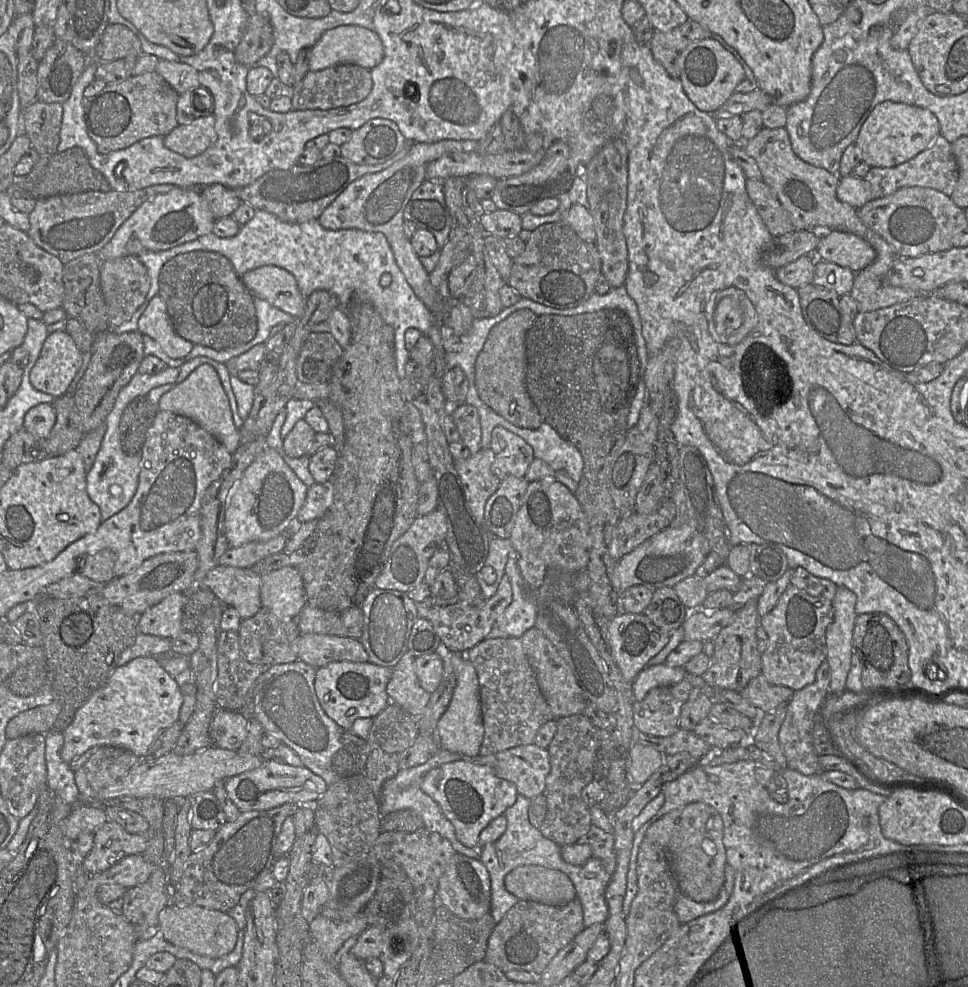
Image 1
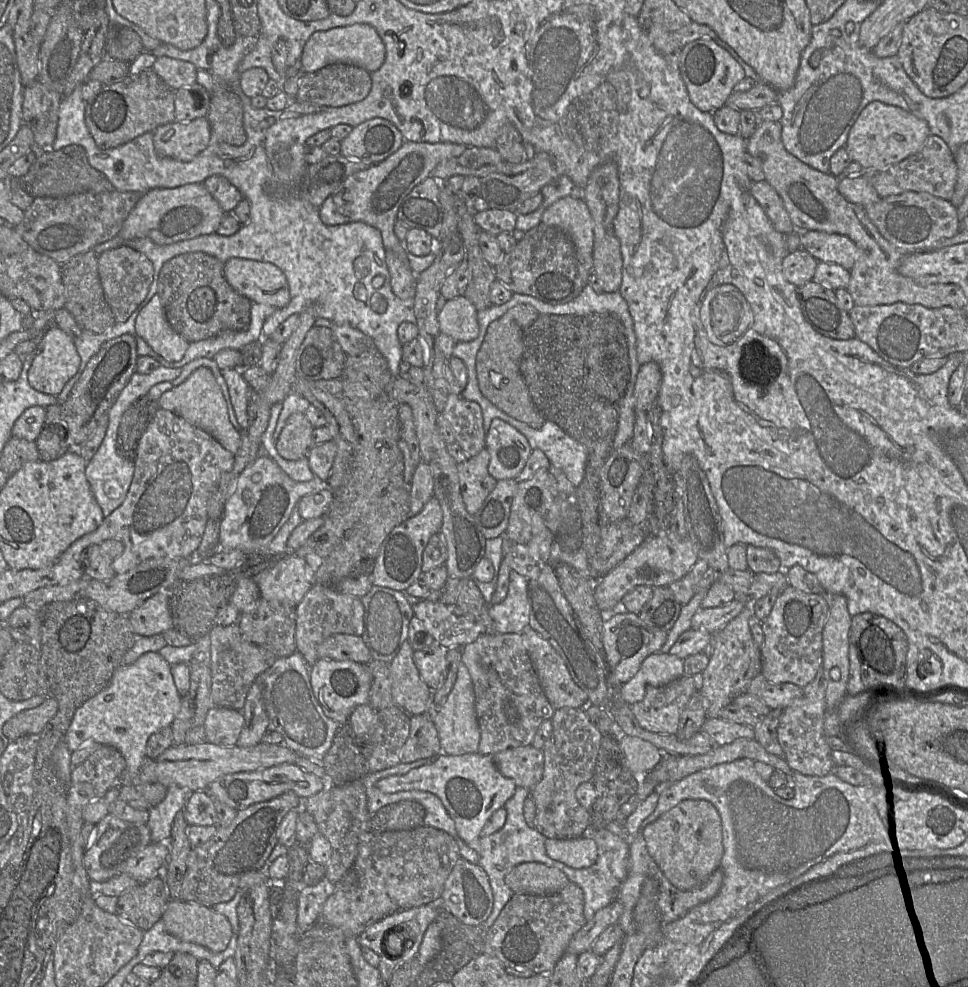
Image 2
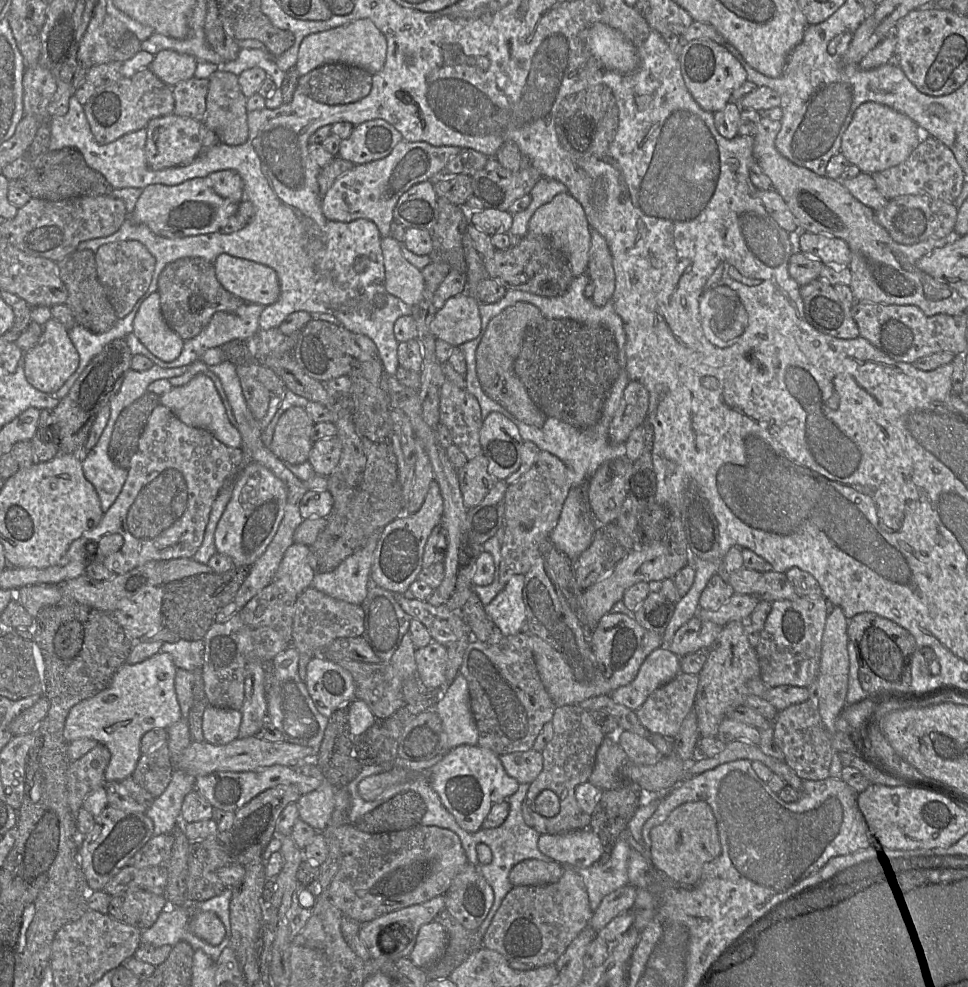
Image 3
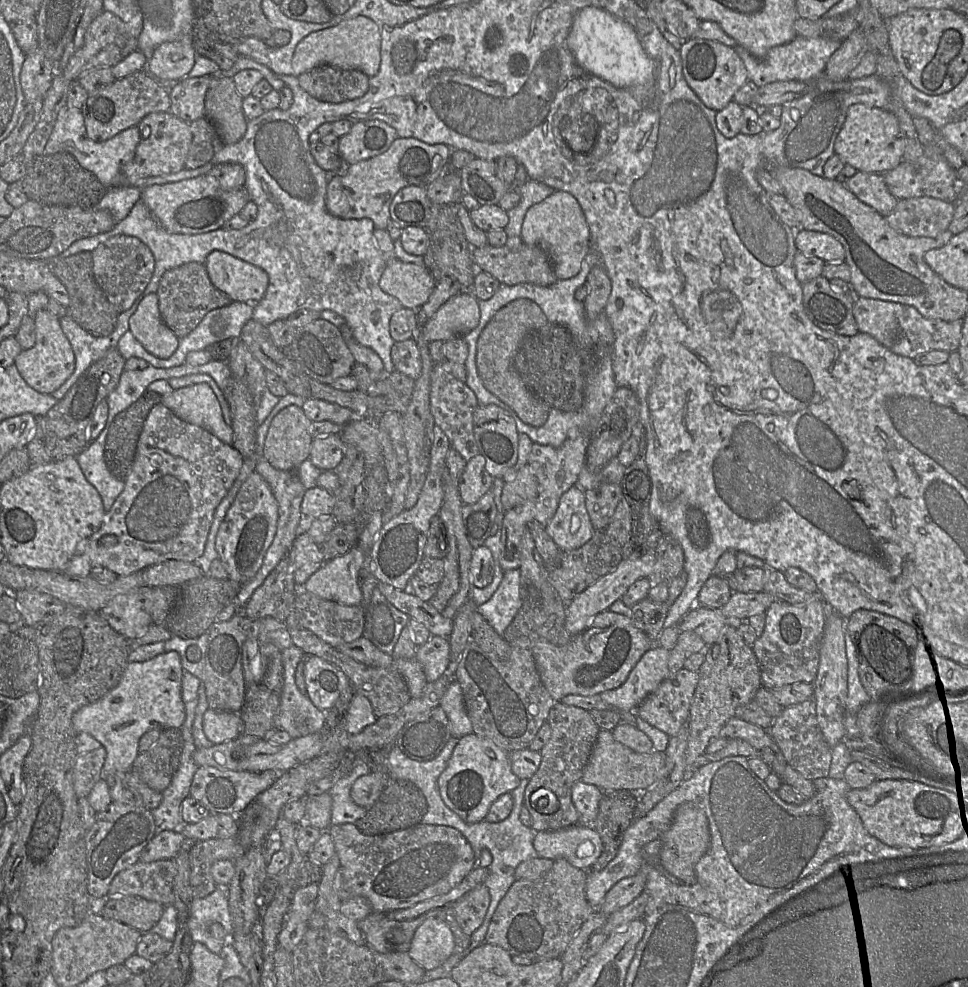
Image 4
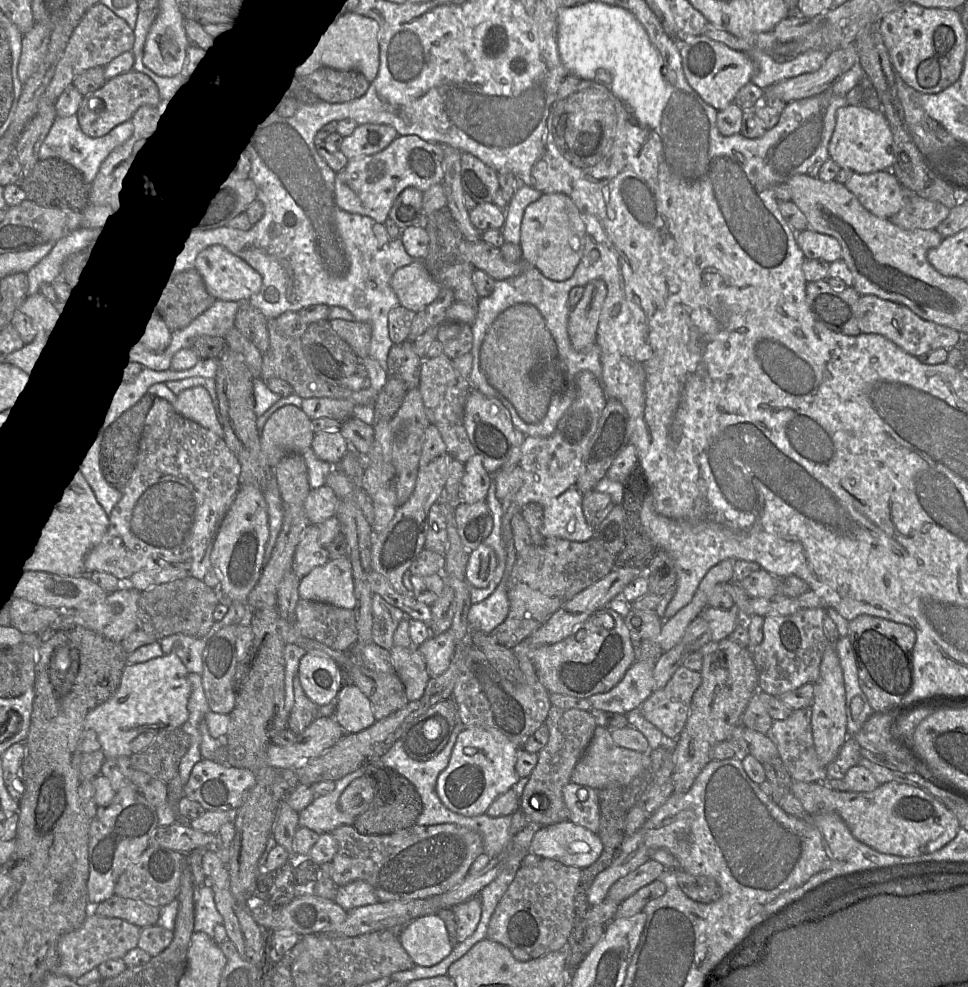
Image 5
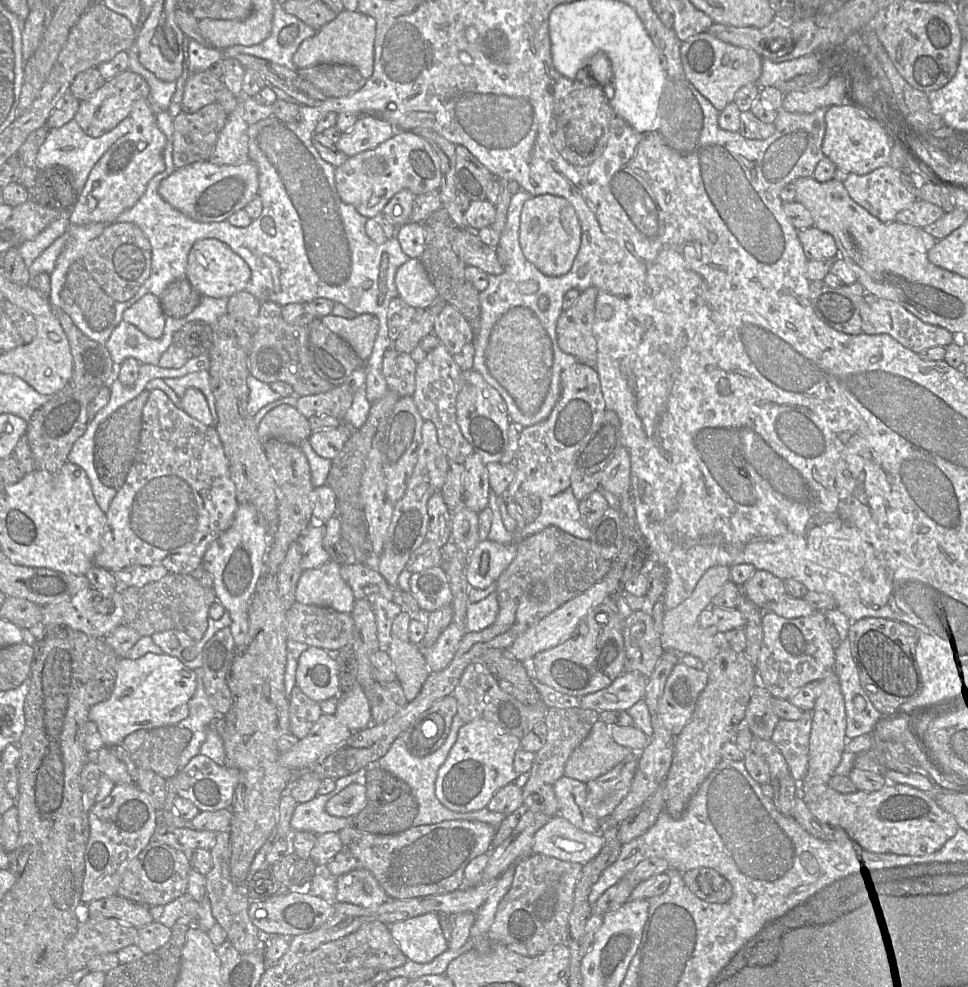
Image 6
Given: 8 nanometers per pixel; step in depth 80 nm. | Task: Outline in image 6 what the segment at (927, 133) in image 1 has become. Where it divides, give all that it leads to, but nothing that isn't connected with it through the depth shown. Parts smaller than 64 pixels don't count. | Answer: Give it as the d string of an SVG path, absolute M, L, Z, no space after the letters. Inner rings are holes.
M833 105L826 109L821 150L837 168L857 175L870 173L890 164L892 146L891 130L883 117L853 105Z

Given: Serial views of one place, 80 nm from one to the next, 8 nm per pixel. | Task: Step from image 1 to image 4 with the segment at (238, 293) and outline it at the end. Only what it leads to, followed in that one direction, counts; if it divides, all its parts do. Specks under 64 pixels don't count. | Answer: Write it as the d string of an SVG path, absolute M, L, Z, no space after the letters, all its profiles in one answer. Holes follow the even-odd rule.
M189 262L167 270L156 292L159 311L164 323L179 338L191 333L204 316L213 309L229 305L233 300L211 282L204 263Z

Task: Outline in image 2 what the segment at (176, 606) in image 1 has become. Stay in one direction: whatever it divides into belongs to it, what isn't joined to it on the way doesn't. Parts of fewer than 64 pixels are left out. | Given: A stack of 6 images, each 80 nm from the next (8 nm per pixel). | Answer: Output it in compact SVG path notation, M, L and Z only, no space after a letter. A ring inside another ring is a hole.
M169 589L160 591L128 615L137 636L161 635L173 628L168 599Z

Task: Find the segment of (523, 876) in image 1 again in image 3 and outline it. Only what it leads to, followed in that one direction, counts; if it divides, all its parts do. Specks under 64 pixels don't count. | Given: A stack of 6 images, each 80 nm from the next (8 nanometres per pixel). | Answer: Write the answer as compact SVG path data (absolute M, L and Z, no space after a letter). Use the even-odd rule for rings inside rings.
M527 859L516 864L509 873L514 886L544 885L557 882L563 874L563 866L557 861L546 862Z

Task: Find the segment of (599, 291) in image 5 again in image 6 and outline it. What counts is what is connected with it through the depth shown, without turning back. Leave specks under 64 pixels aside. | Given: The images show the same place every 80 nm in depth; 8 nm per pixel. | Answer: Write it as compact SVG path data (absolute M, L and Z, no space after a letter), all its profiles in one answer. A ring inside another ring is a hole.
M587 288L571 308L562 312L556 325L559 348L591 367L597 362L597 341L593 335L596 297L597 289Z

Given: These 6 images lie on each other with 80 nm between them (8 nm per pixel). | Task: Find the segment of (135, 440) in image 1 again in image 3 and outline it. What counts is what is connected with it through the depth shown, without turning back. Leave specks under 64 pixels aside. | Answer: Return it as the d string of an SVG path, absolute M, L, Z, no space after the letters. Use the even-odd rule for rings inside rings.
M153 365L146 371L130 369L117 394L110 400L110 417L97 444L82 454L85 477L96 488L103 511L106 513L121 493L128 477L131 460L136 453L139 439L144 433L153 410L160 403L160 395L147 391L148 386L159 379L170 379L182 375L190 365L177 368L164 368Z

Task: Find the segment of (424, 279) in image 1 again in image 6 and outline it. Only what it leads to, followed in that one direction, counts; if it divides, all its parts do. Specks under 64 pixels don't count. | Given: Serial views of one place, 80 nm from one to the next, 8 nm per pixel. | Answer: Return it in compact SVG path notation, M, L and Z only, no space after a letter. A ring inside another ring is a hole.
M396 131L395 135L377 147L358 153L335 170L335 185L340 199L356 208L366 218L382 215L385 205L402 190L409 190L414 195L439 190L442 182L440 159L430 143L411 131Z

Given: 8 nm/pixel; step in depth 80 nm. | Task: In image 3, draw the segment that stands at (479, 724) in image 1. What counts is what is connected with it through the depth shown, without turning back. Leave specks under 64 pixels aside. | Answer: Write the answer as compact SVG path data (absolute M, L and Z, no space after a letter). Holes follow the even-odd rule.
M458 673L455 679L442 689L435 711L441 719L449 750L460 745L478 744L468 683L462 674Z

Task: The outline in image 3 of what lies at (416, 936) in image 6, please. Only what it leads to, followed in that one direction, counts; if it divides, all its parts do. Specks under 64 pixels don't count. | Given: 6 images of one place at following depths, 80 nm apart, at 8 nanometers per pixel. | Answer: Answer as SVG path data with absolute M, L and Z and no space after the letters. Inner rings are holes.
M434 920L422 925L419 929L415 946L409 958L416 966L427 968L442 957L447 945L446 929Z

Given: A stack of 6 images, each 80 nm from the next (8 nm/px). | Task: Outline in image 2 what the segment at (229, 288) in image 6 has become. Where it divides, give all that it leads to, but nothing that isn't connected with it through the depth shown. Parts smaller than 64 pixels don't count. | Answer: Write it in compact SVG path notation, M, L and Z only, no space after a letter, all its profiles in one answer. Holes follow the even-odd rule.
M231 258L224 263L224 276L236 292L252 303L283 308L290 301L287 278L272 263Z

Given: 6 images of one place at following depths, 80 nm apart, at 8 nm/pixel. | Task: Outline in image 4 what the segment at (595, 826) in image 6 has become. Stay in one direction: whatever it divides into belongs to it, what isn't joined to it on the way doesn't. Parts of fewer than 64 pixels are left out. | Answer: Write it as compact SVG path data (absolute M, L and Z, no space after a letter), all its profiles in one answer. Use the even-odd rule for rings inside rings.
M577 781L572 787L572 801L579 813L579 824L593 827L597 818L603 790L595 785Z

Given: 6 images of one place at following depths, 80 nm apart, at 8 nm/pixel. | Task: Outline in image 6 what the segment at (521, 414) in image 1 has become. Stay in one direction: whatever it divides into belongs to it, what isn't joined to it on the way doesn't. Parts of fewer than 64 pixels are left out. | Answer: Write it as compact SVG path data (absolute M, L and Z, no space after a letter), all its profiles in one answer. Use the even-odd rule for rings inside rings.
M513 307L493 326L484 354L489 373L507 390L517 407L525 415L534 415L541 408L551 381L553 349L550 337L535 313L526 307Z

